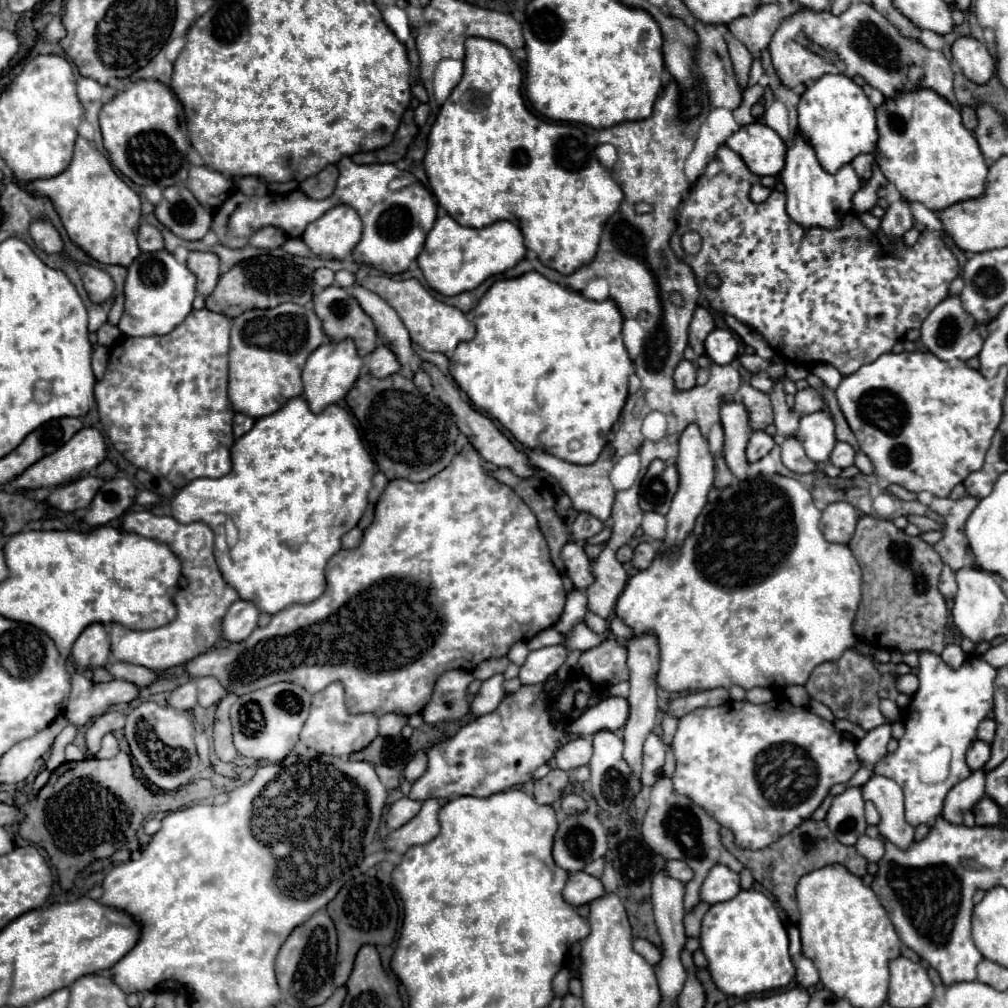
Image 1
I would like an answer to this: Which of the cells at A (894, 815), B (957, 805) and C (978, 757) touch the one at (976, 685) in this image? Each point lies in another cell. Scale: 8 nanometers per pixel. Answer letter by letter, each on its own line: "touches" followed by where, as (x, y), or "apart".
A: touches (902, 792)
B: touches (950, 789)
C: touches (965, 756)

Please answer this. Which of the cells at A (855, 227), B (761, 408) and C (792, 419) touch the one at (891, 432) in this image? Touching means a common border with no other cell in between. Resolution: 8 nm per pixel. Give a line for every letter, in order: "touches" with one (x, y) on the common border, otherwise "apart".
A: touches (867, 364)
B: apart
C: apart

